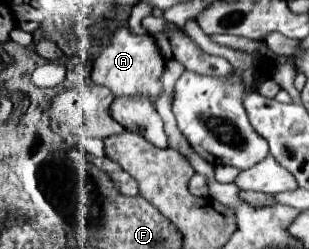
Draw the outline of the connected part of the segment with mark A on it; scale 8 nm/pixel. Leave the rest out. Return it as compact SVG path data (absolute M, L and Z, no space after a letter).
M123 25L123 27L115 29L109 45L93 61L91 79L95 85L111 89L115 97L149 95L149 99L155 103L163 91L163 83L161 83L163 69L165 69L165 59L159 51L155 39L149 35L135 35L135 33L131 33L129 25Z

